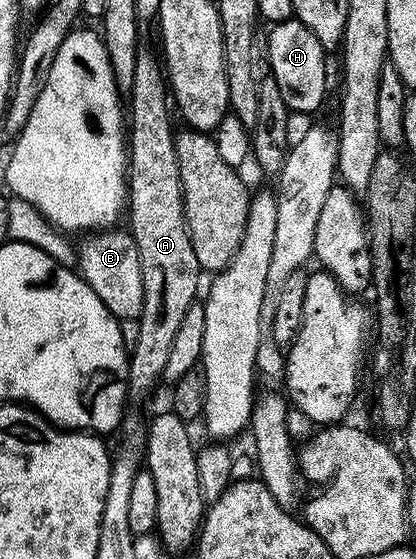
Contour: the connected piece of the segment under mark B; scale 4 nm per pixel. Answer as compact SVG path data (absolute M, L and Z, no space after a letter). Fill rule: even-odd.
M99 230L88 235L79 248L78 271L83 280L105 302L105 306L120 321L134 321L143 309L143 271L137 254L137 242L130 231Z

